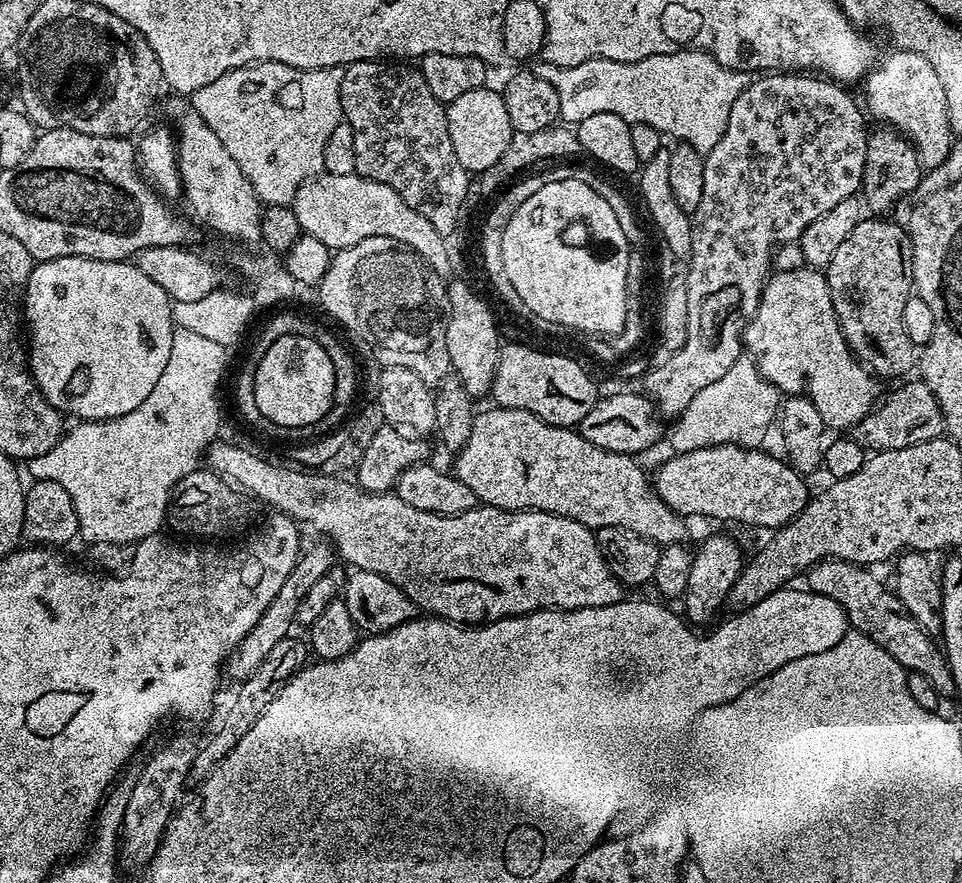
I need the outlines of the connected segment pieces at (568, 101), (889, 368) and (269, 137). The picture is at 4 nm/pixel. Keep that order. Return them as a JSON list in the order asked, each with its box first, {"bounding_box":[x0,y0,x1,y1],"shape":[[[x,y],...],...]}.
[{"bounding_box":[530,50,750,154],"shape":[[[689,50],[671,52],[670,54],[654,54],[650,58],[642,58],[638,62],[614,62],[613,60],[591,60],[578,66],[554,66],[536,62],[530,71],[538,74],[538,78],[546,78],[554,90],[558,90],[560,103],[560,120],[575,126],[582,118],[590,118],[590,114],[618,114],[627,124],[645,124],[654,126],[660,133],[677,136],[680,142],[694,146],[701,154],[707,154],[718,146],[718,138],[728,125],[730,110],[734,106],[738,94],[746,90],[750,83],[747,72],[729,72],[728,69],[704,52]]]},{"bounding_box":[826,218,918,378],"shape":[[[861,218],[826,269],[834,314],[848,348],[880,378],[904,376],[911,368],[913,371],[918,360],[902,326],[906,302],[914,295],[912,243],[907,227],[888,219],[892,218]]]},{"bounding_box":[190,60,344,206],"shape":[[[262,60],[224,72],[222,78],[214,78],[210,86],[202,86],[202,90],[191,93],[190,103],[202,122],[218,134],[218,142],[226,146],[230,158],[238,162],[261,205],[288,206],[304,181],[324,172],[322,150],[326,150],[334,126],[342,119],[340,87],[343,77],[344,68],[295,68],[282,62]]]}]

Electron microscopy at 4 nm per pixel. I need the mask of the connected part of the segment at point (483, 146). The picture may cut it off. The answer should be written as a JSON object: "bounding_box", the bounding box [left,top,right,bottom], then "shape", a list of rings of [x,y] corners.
{"bounding_box":[446,86,513,174],"shape":[[[492,86],[469,90],[454,98],[446,106],[450,142],[454,142],[454,154],[469,174],[479,174],[489,169],[506,151],[513,134],[510,114],[506,114],[506,102],[499,91]]]}

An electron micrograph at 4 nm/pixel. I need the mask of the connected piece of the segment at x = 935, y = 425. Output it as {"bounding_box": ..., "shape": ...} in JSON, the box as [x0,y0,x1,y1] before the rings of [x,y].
{"bounding_box":[851,378,944,452],"shape":[[[919,378],[913,380],[913,384],[904,384],[901,388],[894,389],[888,397],[885,395],[876,407],[871,408],[856,423],[856,427],[851,429],[851,439],[858,441],[865,450],[885,452],[902,450],[906,446],[914,446],[918,442],[930,442],[934,438],[944,436],[944,415],[938,398],[923,380]]]}

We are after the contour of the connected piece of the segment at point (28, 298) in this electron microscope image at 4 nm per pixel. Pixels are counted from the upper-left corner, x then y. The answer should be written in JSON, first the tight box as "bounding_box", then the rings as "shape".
{"bounding_box":[22,256,174,421],"shape":[[[71,256],[70,258],[58,258],[57,260],[42,260],[33,267],[28,284],[24,288],[22,297],[22,316],[26,321],[26,355],[28,366],[32,369],[32,377],[42,390],[46,402],[54,406],[65,417],[76,416],[77,421],[86,420],[113,420],[122,414],[130,414],[130,410],[135,410],[137,406],[142,406],[146,402],[146,397],[150,390],[154,390],[154,385],[158,382],[158,377],[162,374],[162,369],[170,359],[170,342],[174,331],[172,319],[172,305],[174,301],[168,297],[166,290],[158,286],[158,282],[146,278],[142,270],[138,270],[135,263],[123,260],[91,260],[81,256]]]}

